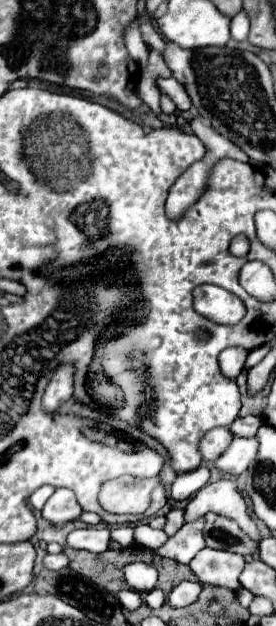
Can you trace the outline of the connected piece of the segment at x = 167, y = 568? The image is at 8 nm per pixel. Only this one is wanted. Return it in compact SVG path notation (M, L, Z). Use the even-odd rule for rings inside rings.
M163 561L163 571L169 575L169 579L161 579L159 583L163 583L163 589L173 589L177 583L181 583L181 581L185 581L185 579L195 579L195 575L191 573L191 569L187 567L187 565L183 565L183 563L177 563L177 561L169 561L169 565L167 565L167 561Z

